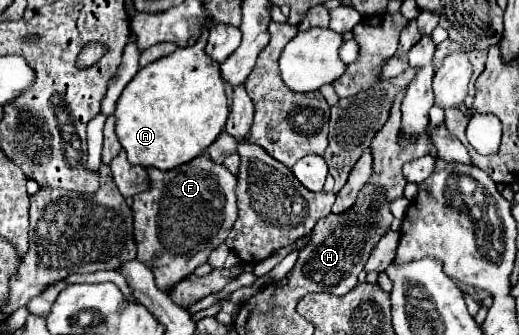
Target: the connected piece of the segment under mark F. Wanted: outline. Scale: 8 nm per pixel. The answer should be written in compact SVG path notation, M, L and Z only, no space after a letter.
M207 154L165 172L149 168L147 174L149 188L135 194L131 206L137 260L153 270L157 288L169 292L227 240L237 220L237 176L227 166L215 164Z

